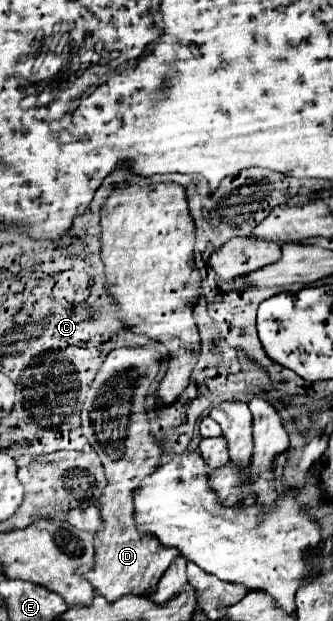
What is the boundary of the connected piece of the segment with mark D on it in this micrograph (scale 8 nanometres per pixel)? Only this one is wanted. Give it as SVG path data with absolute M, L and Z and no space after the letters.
M84 401L80 419L86 439L104 465L108 481L100 501L104 525L94 539L96 565L86 573L86 579L106 601L116 601L116 597L122 595L144 595L156 587L156 581L160 581L172 559L180 555L178 549L164 547L156 537L140 535L136 529L136 485L160 467L164 449L158 441L144 441L144 409L138 407L138 401Z

